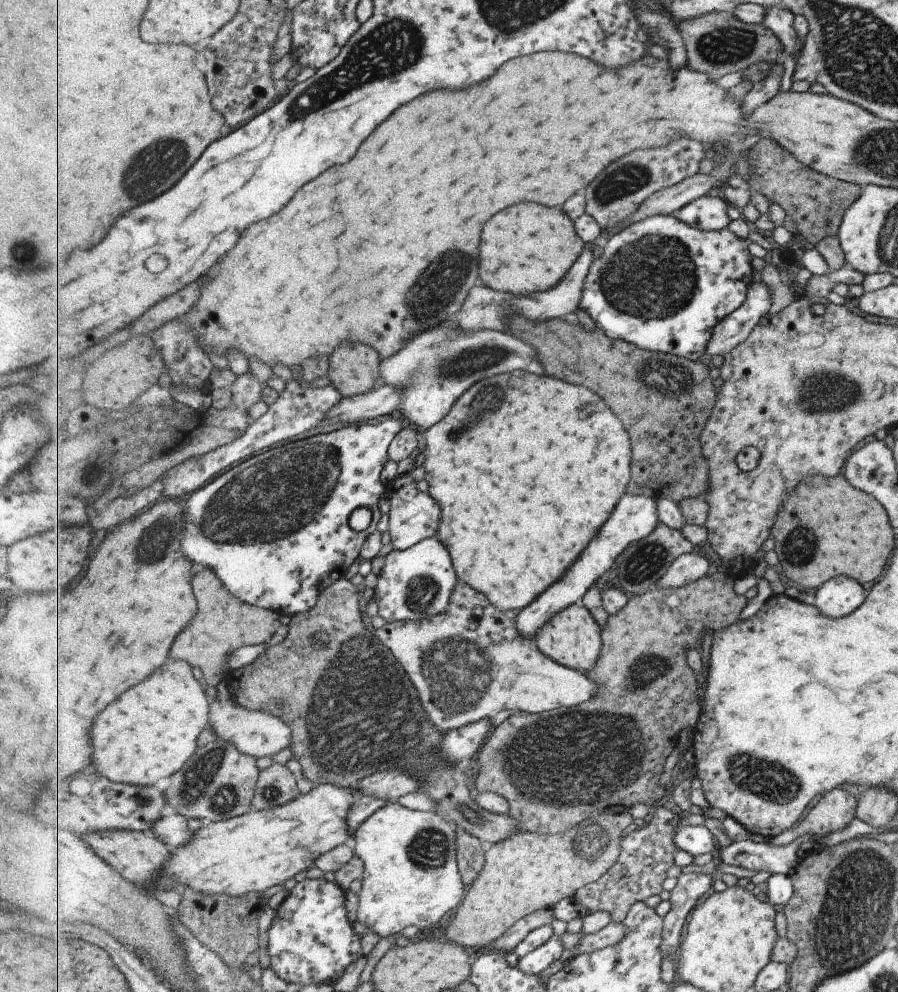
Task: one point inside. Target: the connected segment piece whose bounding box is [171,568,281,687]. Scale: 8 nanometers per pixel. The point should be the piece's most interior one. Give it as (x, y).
(225, 623)

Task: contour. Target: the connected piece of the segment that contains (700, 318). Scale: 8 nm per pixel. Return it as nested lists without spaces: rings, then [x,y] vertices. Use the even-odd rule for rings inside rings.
[[[664,214],[652,215],[637,223],[631,223],[620,233],[613,235],[603,245],[603,254],[594,260],[589,275],[584,283],[582,302],[579,308],[590,315],[596,327],[602,331],[609,339],[621,340],[635,344],[638,348],[661,353],[670,353],[676,356],[683,356],[691,361],[698,361],[703,354],[706,354],[707,346],[714,336],[715,328],[727,316],[730,316],[737,308],[740,308],[747,299],[749,288],[754,285],[753,266],[751,266],[752,256],[749,254],[749,242],[740,240],[731,230],[706,231],[698,227],[686,224],[677,215]]]

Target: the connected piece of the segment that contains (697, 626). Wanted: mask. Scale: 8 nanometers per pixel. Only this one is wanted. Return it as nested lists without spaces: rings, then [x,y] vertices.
[[[714,570],[710,575],[705,576],[687,588],[654,587],[646,594],[631,599],[628,606],[623,608],[618,614],[609,616],[606,626],[602,630],[604,648],[602,656],[598,661],[598,666],[593,671],[585,673],[600,686],[600,694],[595,699],[572,708],[562,707],[555,711],[544,711],[543,713],[513,712],[507,720],[495,728],[485,743],[483,750],[478,753],[479,770],[475,780],[475,790],[479,793],[499,793],[499,796],[507,798],[511,805],[507,814],[513,816],[515,820],[519,820],[519,828],[521,828],[519,832],[535,831],[545,834],[565,833],[601,812],[619,814],[628,812],[629,808],[635,803],[642,803],[647,807],[651,807],[654,802],[661,800],[665,796],[665,786],[659,785],[659,778],[663,772],[665,760],[673,752],[673,749],[677,747],[679,732],[683,728],[689,728],[689,726],[694,728],[699,724],[699,718],[702,714],[699,704],[701,704],[701,698],[706,696],[706,690],[701,690],[701,684],[697,682],[695,672],[690,670],[685,654],[691,648],[698,650],[699,640],[701,640],[703,632],[707,632],[707,630],[712,630],[715,633],[727,631],[738,622],[739,616],[741,616],[743,608],[749,604],[749,600],[745,596],[737,594],[734,588],[734,581],[735,578],[731,574],[725,574],[723,570]]]

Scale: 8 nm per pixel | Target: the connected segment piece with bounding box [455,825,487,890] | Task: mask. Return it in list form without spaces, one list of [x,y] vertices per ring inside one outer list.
[[[455,825],[455,832],[458,836],[457,860],[459,861],[459,870],[461,870],[465,888],[469,890],[477,876],[479,876],[480,870],[484,867],[487,851],[483,850],[482,840],[470,835],[469,832],[465,832],[463,828]]]

